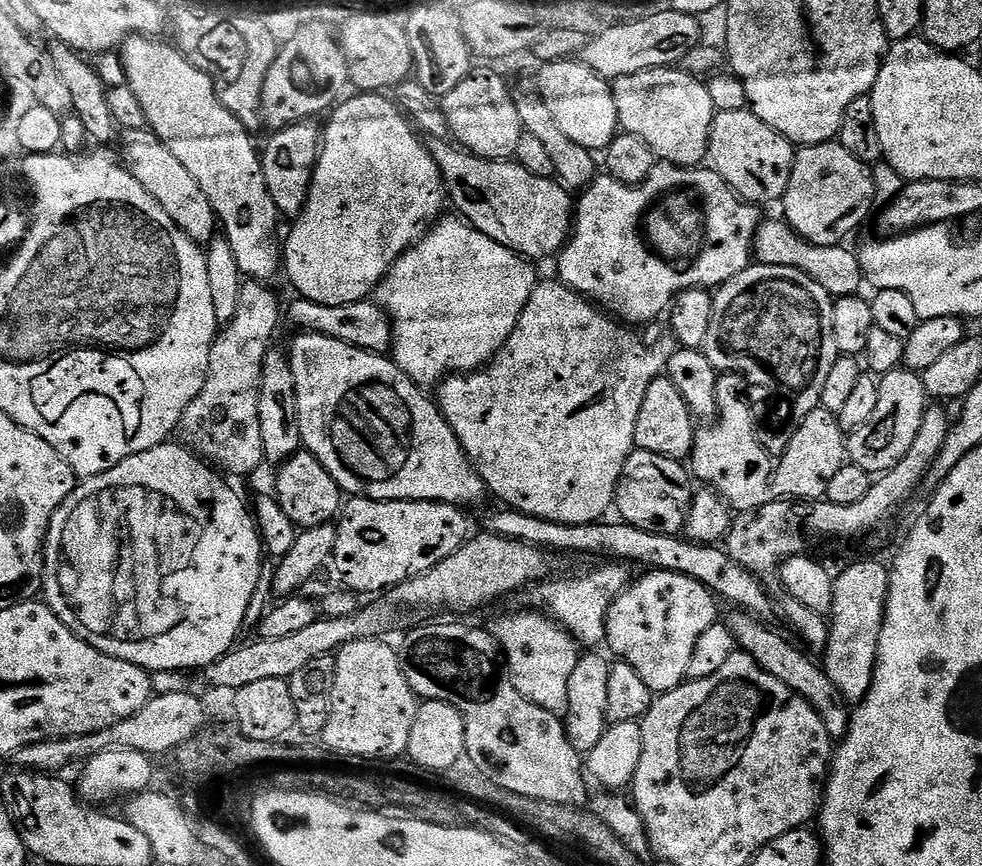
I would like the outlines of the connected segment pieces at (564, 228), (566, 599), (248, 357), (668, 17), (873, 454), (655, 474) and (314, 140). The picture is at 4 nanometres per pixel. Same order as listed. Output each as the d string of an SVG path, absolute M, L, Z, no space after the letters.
M427 137L426 143L438 170L444 175L447 199L459 215L482 234L529 262L555 257L572 235L574 200L555 179L538 178L522 170L515 159L487 160L448 140Z
M604 562L601 568L592 568L581 576L564 576L561 580L549 578L533 587L532 600L560 627L565 628L577 645L601 643L604 640L604 620L610 606L630 583L630 575L623 563Z
M264 282L244 283L238 294L238 311L230 323L219 329L212 343L206 382L180 419L179 443L229 477L248 476L265 463L262 426L258 422L262 362L273 347L272 335L280 324L280 316L282 320L282 304L280 308L268 288L271 287Z
M671 10L653 16L641 15L629 24L610 26L595 33L583 50L582 60L609 82L642 70L671 68L684 61L690 50L701 47L700 24L695 16Z
M901 366L895 372L879 377L879 381L878 407L874 409L874 415L870 417L870 422L857 428L846 440L847 459L873 474L890 471L906 450L914 446L914 437L918 434L918 426L922 426L926 407L924 381L917 373Z
M634 450L616 487L614 508L620 511L619 519L625 524L658 535L674 536L685 531L694 495L692 484L693 477L681 461L671 460L662 454Z
M301 120L299 124L291 124L273 131L268 145L262 148L260 165L266 178L266 190L270 198L274 198L276 211L284 218L295 218L300 215L312 185L312 171L316 169L316 159L320 156L322 139L321 125L312 120Z

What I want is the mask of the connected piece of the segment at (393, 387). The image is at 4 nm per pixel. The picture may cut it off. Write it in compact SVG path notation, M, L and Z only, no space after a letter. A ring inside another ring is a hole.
M306 331L293 338L290 359L303 447L326 466L334 482L338 482L341 493L352 498L437 500L439 504L457 506L472 504L486 496L482 478L440 412L437 401L433 397L431 400L424 393L427 391L415 384L395 360L379 352L368 352L341 340Z

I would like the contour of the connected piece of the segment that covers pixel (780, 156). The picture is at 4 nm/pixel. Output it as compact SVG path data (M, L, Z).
M730 110L729 112L717 112L712 119L707 159L710 161L712 171L721 176L742 199L750 204L765 206L764 204L770 203L771 200L779 201L784 191L788 189L796 152L792 141L778 134L778 130L766 126L766 122L762 122L762 118L758 118L751 110Z

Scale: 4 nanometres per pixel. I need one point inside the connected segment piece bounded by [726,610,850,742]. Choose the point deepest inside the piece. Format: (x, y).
(754, 637)

